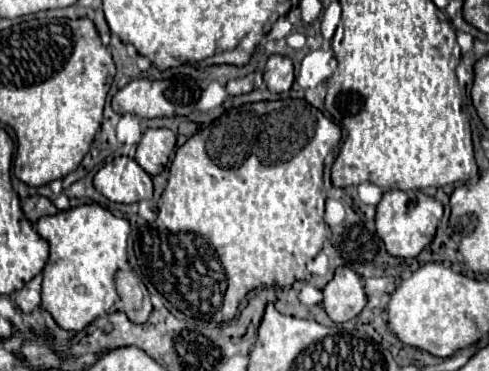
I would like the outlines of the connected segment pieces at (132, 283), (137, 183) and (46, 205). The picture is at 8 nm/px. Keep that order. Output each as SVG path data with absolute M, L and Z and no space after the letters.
M117 271L115 283L127 317L133 323L145 323L153 307L149 301L149 291L141 277L135 271Z
M119 157L101 167L93 179L95 189L115 203L139 202L153 197L152 178L134 159Z
M39 195L29 197L27 201L23 201L21 209L23 209L25 217L27 217L31 223L39 221L39 219L45 217L45 215L55 215L55 213L57 213L57 207L55 207L47 197L39 197Z

